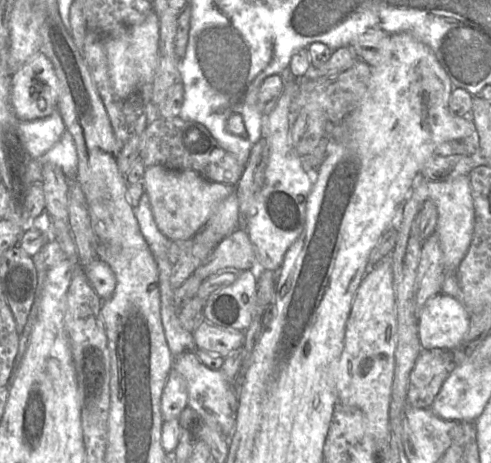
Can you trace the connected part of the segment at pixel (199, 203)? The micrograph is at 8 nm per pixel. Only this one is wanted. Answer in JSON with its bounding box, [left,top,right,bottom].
[142,165,236,241]

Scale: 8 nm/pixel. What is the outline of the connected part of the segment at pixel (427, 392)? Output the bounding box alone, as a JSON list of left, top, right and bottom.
[408,349,453,408]

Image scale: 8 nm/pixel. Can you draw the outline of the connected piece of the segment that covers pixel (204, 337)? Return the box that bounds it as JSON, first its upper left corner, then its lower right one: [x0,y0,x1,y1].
[192,321,245,358]

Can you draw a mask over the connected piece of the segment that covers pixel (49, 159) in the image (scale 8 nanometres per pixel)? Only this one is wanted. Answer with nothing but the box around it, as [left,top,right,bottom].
[39,130,78,181]

